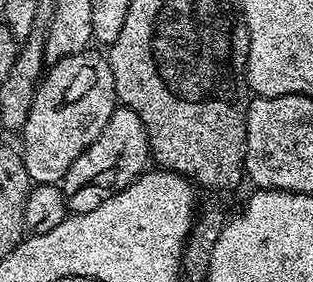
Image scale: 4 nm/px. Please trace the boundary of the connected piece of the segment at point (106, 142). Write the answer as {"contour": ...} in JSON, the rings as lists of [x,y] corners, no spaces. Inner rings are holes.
{"contour":[[[115,107],[112,118],[108,118],[108,126],[100,130],[100,138],[96,138],[96,142],[68,166],[68,174],[64,174],[60,182],[67,209],[74,214],[96,210],[100,202],[108,202],[112,194],[124,190],[124,186],[147,171],[151,160],[150,139],[146,137],[144,122],[140,122],[131,108]]]}

